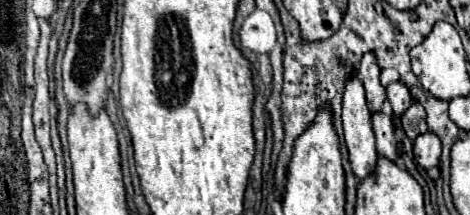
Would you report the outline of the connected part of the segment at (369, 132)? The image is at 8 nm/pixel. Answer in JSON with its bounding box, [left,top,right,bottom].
[343,77,377,179]

